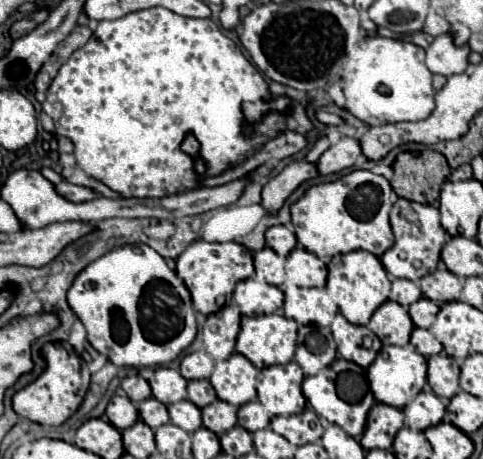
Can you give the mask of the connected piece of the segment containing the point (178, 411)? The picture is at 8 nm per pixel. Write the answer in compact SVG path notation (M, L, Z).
M181 400L175 404L169 404L169 416L171 422L183 428L185 432L193 434L197 428L201 428L201 410L195 404L189 404L189 400Z

